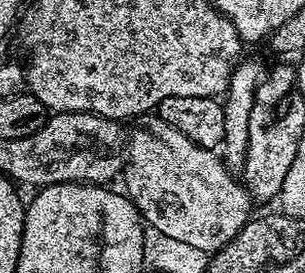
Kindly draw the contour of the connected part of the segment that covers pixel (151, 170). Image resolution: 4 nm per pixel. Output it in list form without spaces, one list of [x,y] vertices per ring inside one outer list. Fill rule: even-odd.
[[[156,114],[140,116],[133,121],[134,129],[124,140],[125,195],[138,207],[138,215],[143,221],[149,227],[160,230],[160,234],[168,234],[168,238],[177,238],[207,254],[219,252],[224,245],[232,242],[232,238],[236,238],[236,234],[240,234],[247,220],[251,219],[252,201],[245,183],[226,167],[225,160],[215,149],[196,146],[192,138],[184,138],[176,126],[168,126],[168,122]]]

